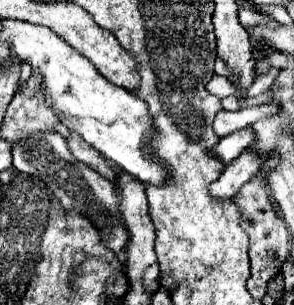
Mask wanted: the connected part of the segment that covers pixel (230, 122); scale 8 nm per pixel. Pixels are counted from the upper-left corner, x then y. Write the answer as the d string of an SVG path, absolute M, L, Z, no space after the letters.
M264 104L264 106L252 106L252 108L244 108L244 110L238 110L238 112L226 112L226 110L220 110L214 118L214 132L222 138L226 134L234 134L242 128L248 128L250 124L254 124L256 120L260 118L266 118L266 116L272 116L278 112L278 106L276 104Z

